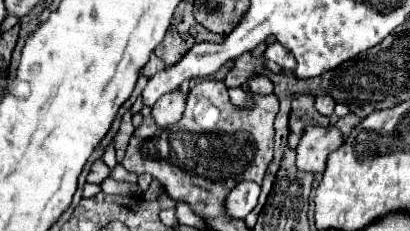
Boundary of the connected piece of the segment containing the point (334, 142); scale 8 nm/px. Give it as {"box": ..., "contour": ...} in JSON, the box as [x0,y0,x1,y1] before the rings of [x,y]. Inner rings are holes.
{"box":[296,126,344,172],"contour":[[[308,126],[300,144],[296,148],[296,166],[304,172],[322,172],[326,168],[326,158],[330,152],[344,144],[344,134],[336,126]]]}

